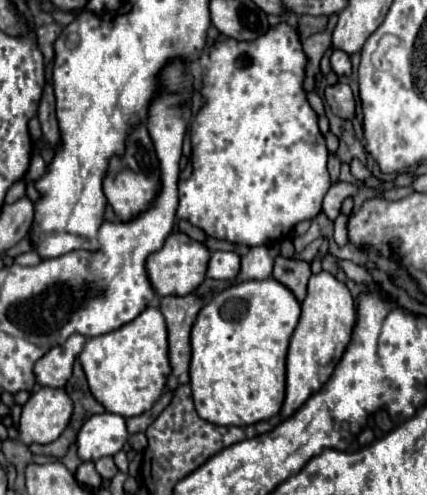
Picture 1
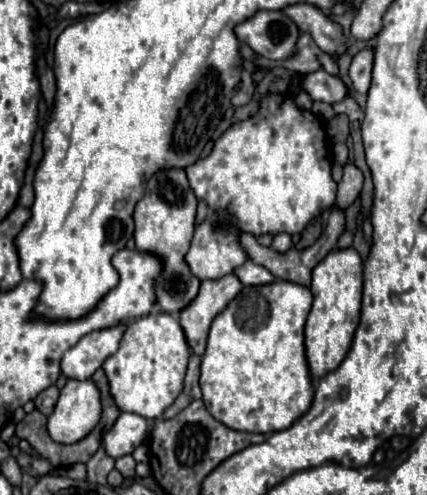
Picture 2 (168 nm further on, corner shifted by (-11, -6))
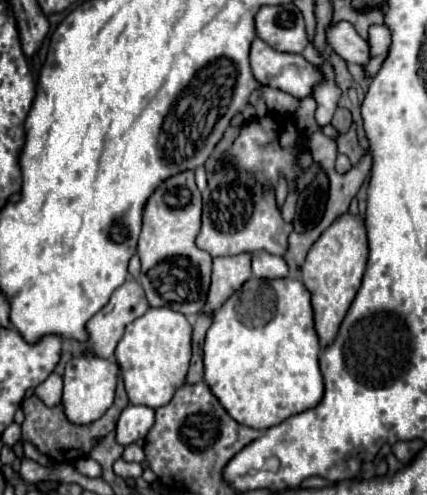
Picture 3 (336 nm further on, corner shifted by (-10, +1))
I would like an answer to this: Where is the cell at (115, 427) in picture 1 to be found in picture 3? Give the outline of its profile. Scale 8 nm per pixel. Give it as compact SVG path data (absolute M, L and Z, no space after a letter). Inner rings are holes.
M128 405L116 425L116 441L120 445L130 445L146 437L154 425L154 409L144 405Z

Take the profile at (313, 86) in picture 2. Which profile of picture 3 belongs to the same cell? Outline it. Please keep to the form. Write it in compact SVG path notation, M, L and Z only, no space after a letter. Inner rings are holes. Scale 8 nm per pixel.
M260 37L252 41L250 65L260 85L278 87L280 91L290 93L298 99L308 97L320 79L318 67L308 63L302 55L276 51Z

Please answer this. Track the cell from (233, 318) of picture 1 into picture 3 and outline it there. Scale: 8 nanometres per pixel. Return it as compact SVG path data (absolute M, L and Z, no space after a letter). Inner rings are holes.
M252 277L222 305L222 309L218 309L214 313L214 323L208 329L206 341L204 341L204 369L206 369L204 381L210 385L212 393L218 397L218 401L230 413L230 417L236 419L238 423L248 425L252 429L264 431L268 427L274 427L274 425L286 421L292 415L298 415L298 413L302 413L306 409L312 409L314 405L318 405L322 401L324 379L322 379L322 373L320 373L320 367L318 367L318 355L320 355L322 347L320 347L318 335L316 335L316 329L314 329L314 315L312 315L310 299L312 299L312 295L310 295L310 291L306 289L306 285L300 279L290 279L290 277L284 277L284 279L256 279L256 277Z

